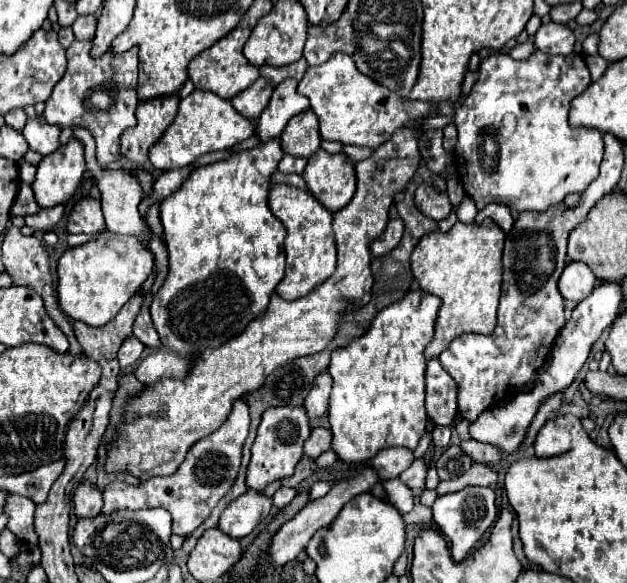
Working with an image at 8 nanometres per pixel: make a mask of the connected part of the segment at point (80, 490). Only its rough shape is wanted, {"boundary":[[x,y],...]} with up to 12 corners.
{"boundary":[[79,485],[73,495],[73,515],[95,517],[103,497],[93,485]]}

